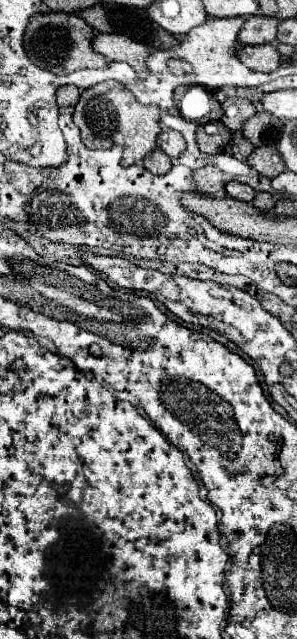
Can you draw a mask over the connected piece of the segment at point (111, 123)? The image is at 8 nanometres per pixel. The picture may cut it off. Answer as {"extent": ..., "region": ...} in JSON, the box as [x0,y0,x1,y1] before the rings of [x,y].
{"extent":[73,81,161,167],"region":[[[105,81],[95,87],[85,89],[73,111],[73,121],[81,131],[83,143],[89,149],[121,147],[123,149],[123,159],[121,159],[123,167],[145,159],[157,147],[157,135],[161,133],[159,117],[161,117],[159,107],[141,105],[133,97],[133,93],[117,81]]]}

